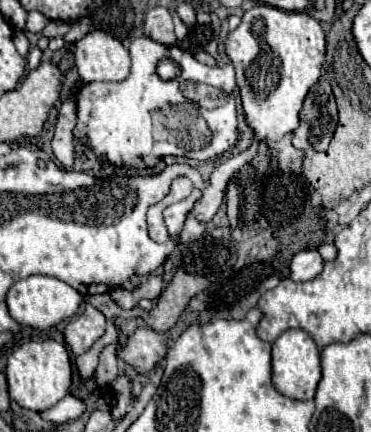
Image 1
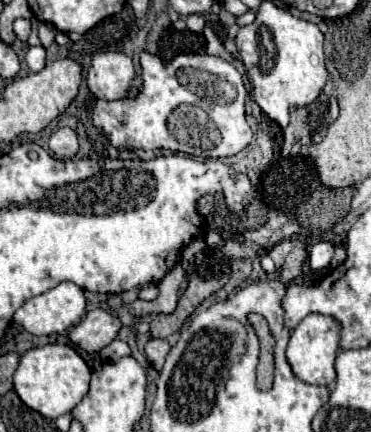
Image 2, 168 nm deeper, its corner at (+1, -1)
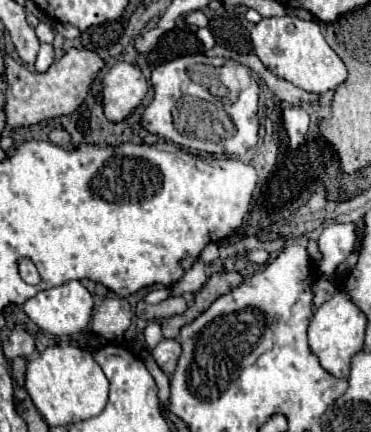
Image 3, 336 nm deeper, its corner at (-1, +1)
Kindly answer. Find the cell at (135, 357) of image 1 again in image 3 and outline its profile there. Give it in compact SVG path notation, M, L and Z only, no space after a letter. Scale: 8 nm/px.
M162 340L162 342L160 342L154 350L150 350L150 352L152 352L156 364L162 368L162 372L164 372L166 376L172 376L172 372L174 372L174 368L176 368L176 360L178 360L178 356L180 356L180 352L182 352L180 344L178 344L176 340Z

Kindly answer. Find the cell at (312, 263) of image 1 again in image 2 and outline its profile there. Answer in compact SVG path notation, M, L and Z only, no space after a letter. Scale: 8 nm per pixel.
M318 240L316 244L310 246L310 252L308 252L308 262L310 262L310 268L314 270L322 270L330 264L332 256L334 256L334 250L336 246L328 240Z

